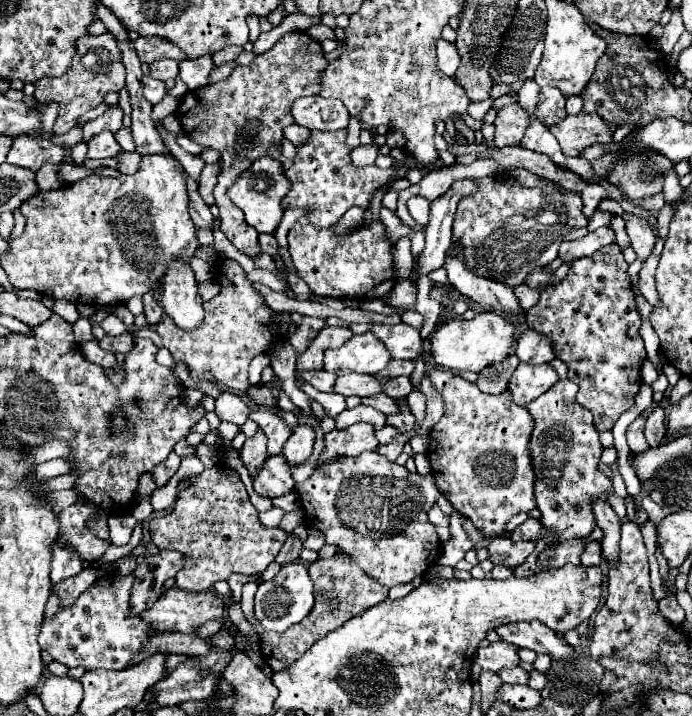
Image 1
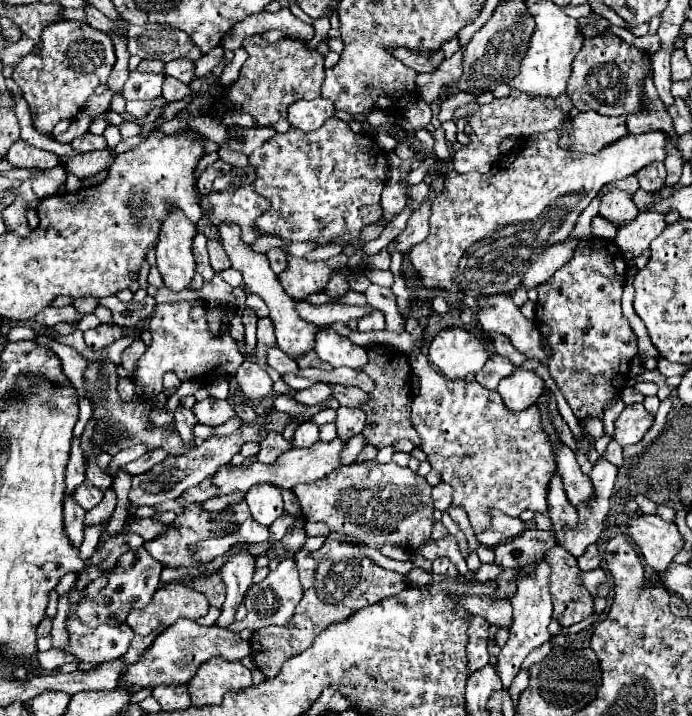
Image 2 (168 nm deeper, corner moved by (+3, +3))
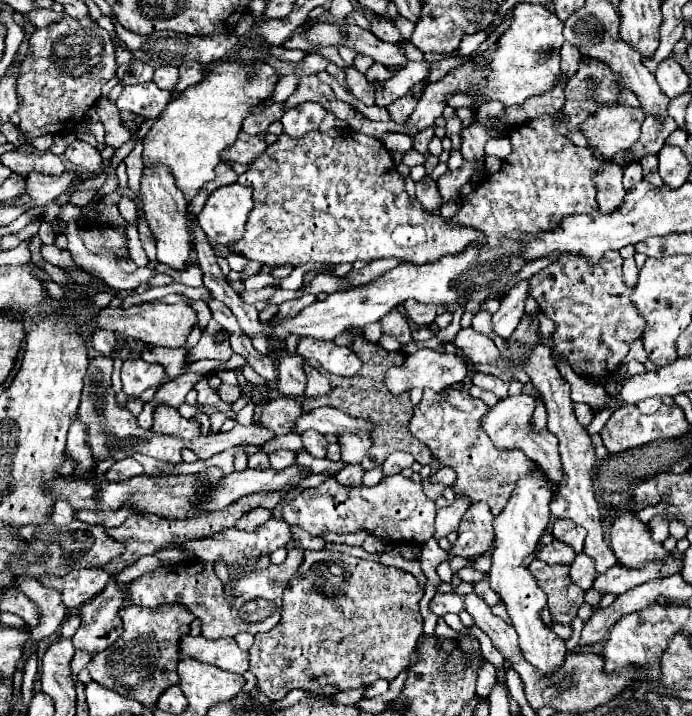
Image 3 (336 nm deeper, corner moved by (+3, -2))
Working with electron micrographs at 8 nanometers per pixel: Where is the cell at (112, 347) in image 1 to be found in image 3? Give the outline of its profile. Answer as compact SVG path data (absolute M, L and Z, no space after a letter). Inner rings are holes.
M94 331L90 337L88 337L88 343L90 347L100 353L100 355L110 355L116 347L116 335L112 331Z

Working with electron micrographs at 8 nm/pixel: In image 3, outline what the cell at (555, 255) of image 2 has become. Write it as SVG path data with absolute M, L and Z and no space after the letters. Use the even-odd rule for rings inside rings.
M522 279L518 281L506 295L500 297L500 309L498 313L492 315L492 323L494 323L494 331L508 339L516 325L520 323L522 319L522 313L524 313L524 301L528 299L528 289L530 289L530 279Z

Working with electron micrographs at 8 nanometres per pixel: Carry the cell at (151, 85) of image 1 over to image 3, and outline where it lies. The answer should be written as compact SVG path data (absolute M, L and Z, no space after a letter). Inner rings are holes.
M152 81L138 85L124 85L122 95L116 101L120 111L132 111L146 119L158 117L170 101L170 91L160 89Z

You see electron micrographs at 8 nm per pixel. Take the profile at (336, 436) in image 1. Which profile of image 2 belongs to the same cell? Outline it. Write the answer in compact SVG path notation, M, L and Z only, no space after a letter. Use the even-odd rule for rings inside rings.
M336 438L332 442L316 442L310 448L292 448L272 464L262 464L258 460L252 462L250 466L228 464L226 468L218 468L218 472L212 476L212 486L218 488L218 496L226 496L234 490L246 494L256 484L274 484L282 490L292 490L296 484L316 482L316 480L328 476L332 470L336 470L340 466L340 450L342 450L344 444L346 442Z

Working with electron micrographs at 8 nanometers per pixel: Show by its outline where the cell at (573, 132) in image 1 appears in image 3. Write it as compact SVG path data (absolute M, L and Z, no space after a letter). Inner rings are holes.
M610 105L606 109L598 109L594 121L584 121L580 125L580 133L588 139L588 147L594 153L612 157L618 149L630 149L638 141L642 121L642 109Z

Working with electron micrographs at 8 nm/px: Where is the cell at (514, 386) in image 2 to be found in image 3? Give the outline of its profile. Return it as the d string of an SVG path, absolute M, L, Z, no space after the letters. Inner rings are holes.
M520 393L520 395L510 395L498 401L498 405L490 407L490 413L484 417L482 425L492 443L498 449L522 449L532 461L536 461L548 475L548 479L554 485L554 491L560 489L560 483L564 479L564 469L562 469L562 459L558 451L558 439L550 431L534 431L530 429L530 417L534 413L534 397Z

